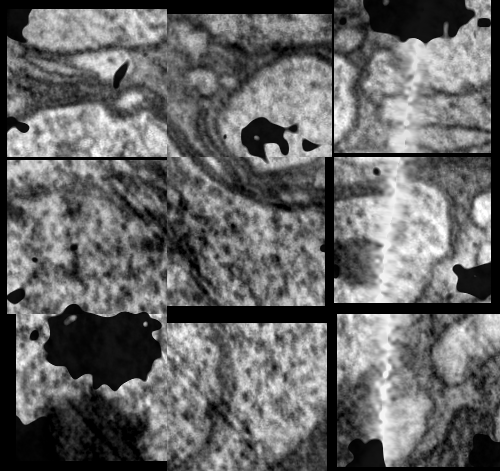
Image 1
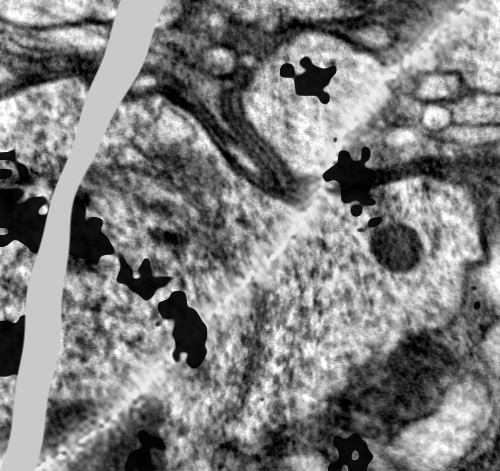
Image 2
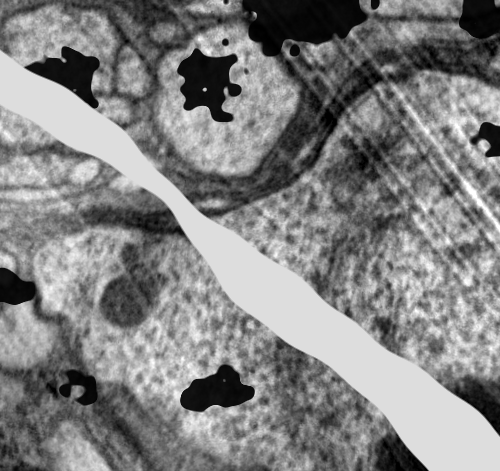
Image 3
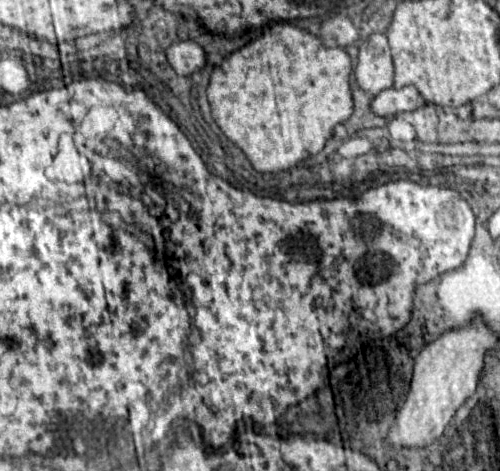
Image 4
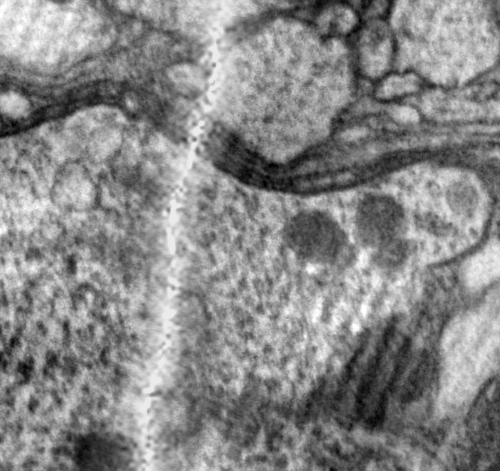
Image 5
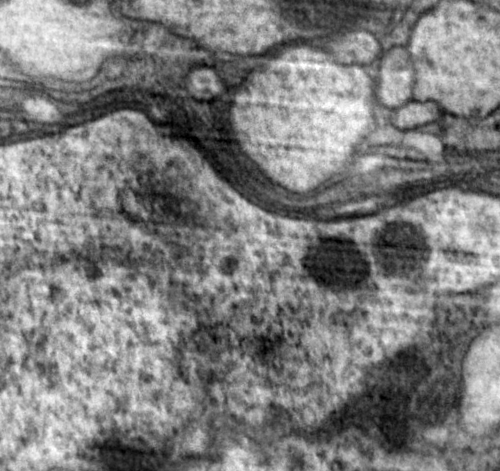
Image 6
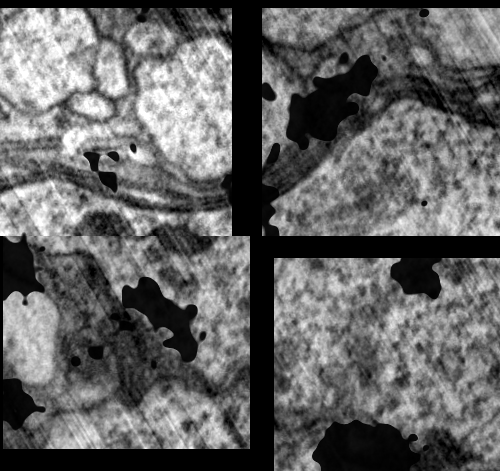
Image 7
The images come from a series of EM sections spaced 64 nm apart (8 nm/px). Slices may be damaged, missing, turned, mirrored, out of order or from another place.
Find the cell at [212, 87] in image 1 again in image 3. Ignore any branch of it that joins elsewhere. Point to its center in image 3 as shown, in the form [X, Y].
[318, 51]

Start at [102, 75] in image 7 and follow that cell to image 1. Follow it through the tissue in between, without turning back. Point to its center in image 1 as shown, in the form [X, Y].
[385, 74]

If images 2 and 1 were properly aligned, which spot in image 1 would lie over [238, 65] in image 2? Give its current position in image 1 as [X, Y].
[216, 86]

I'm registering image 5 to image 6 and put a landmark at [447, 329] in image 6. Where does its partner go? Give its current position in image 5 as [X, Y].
[425, 300]

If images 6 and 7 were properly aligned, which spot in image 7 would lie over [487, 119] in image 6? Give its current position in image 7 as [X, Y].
[17, 111]

